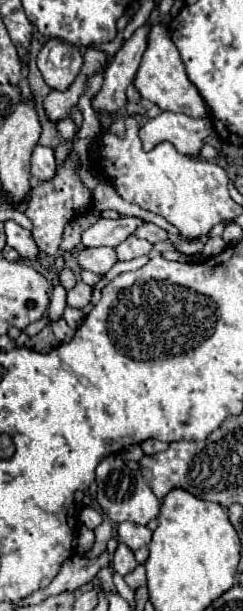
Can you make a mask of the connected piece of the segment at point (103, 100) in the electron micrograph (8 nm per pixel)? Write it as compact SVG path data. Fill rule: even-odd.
M147 21L145 25L141 25L125 43L123 47L115 53L115 59L111 63L111 67L105 71L105 81L101 91L97 93L97 97L93 99L93 107L95 109L105 109L105 111L117 111L125 105L127 97L127 85L133 81L141 57L147 49L147 37L151 31L151 23Z

